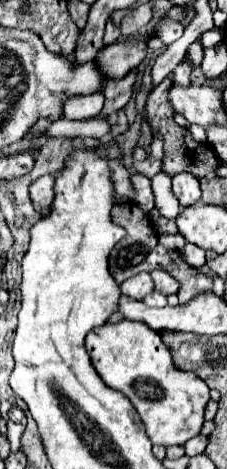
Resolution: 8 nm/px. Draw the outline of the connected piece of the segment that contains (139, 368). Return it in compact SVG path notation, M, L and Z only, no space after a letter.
M121 320L117 324L107 322L87 334L85 346L101 380L121 390L131 400L153 444L165 448L185 444L201 432L203 410L209 402L209 386L197 374L179 370L173 364L171 352L163 344L159 332L133 320Z

